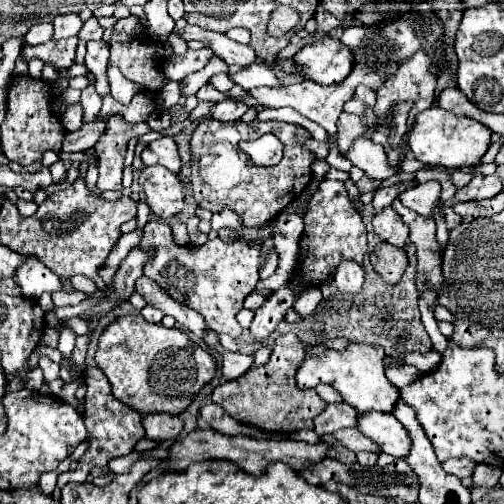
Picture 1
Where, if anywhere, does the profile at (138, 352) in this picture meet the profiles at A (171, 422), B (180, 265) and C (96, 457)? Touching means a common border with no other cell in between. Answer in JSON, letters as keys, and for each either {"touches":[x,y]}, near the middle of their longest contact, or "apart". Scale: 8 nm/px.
{"A":{"touches":[159,413]},"B":"apart","C":{"touches":[114,395]}}

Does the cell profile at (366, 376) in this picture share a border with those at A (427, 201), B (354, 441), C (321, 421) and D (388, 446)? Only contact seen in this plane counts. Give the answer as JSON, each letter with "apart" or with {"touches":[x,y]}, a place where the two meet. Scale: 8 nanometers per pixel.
{"A":"apart","B":"apart","C":{"touches":[352,405]},"D":{"touches":[376,412]}}

